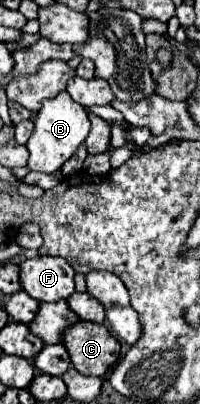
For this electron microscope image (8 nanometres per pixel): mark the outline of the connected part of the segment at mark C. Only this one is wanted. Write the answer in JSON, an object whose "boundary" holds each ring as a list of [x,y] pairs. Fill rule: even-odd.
{"boundary":[[[81,321],[69,327],[63,345],[71,355],[71,365],[83,375],[103,377],[121,357],[121,343],[109,335],[105,325],[91,321]]]}

